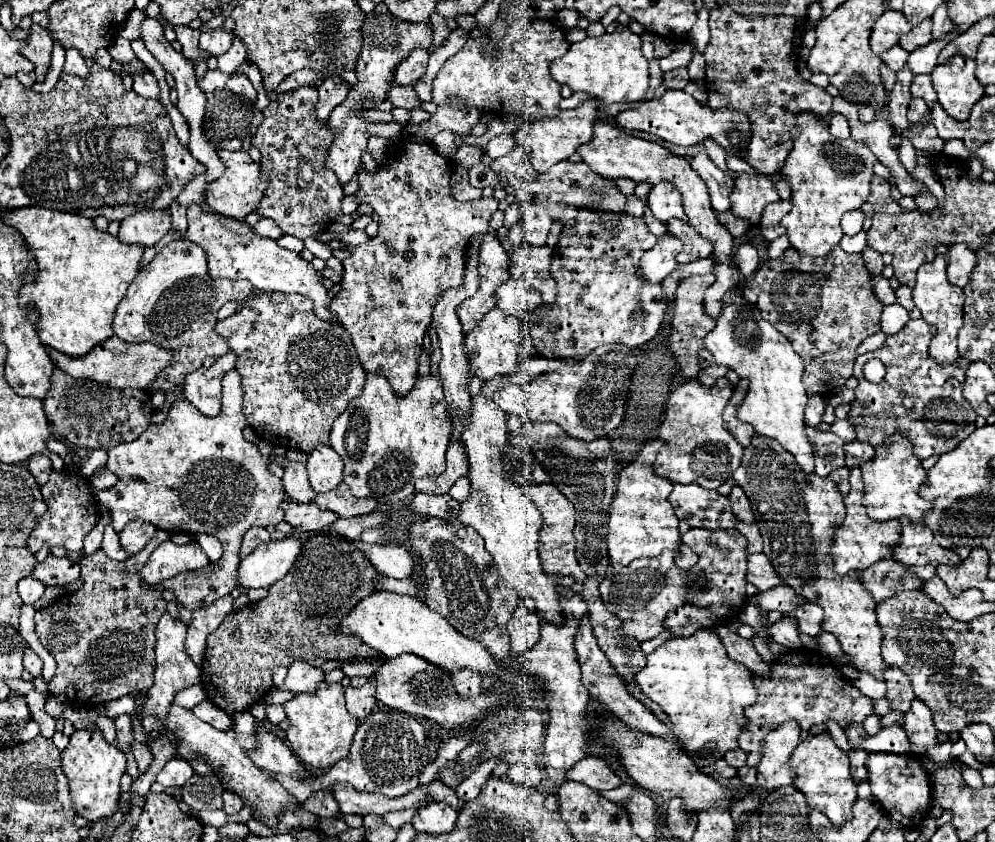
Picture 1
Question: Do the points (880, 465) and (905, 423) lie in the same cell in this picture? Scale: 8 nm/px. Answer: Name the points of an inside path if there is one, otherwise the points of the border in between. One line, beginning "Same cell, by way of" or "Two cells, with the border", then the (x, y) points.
Two cells, with the border (876, 451), (882, 448), (886, 437), (900, 432), (911, 441), (915, 456), (922, 461)

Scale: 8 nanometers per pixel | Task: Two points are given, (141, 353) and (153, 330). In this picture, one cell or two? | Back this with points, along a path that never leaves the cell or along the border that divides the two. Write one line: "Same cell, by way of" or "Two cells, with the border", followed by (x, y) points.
Two cells, with the border (114, 335), (119, 336), (125, 342), (152, 342), (157, 346), (174, 350), (173, 361), (157, 376), (153, 387), (149, 388), (148, 391)

